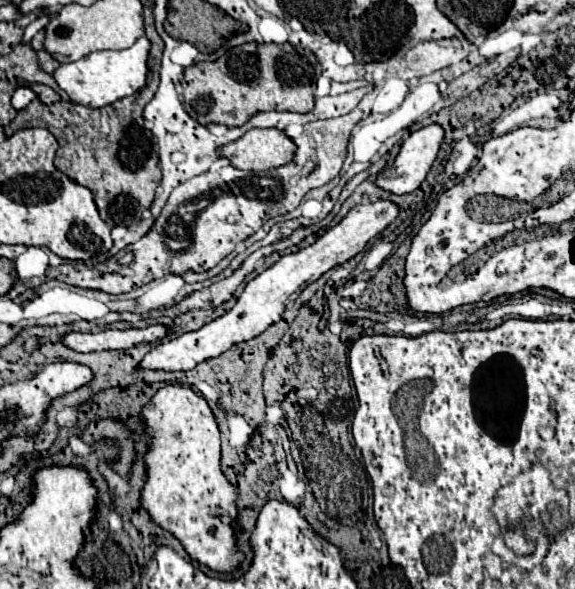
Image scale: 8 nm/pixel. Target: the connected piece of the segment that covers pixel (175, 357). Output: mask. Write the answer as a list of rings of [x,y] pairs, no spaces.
[[[377,201],[377,203],[353,207],[337,225],[327,229],[315,243],[299,249],[297,253],[283,255],[273,267],[265,269],[261,275],[257,275],[253,281],[249,281],[231,311],[227,311],[223,317],[203,325],[197,331],[181,333],[175,339],[159,343],[145,355],[145,359],[141,361],[141,367],[165,369],[165,371],[189,371],[197,363],[201,363],[209,357],[221,355],[231,345],[257,337],[271,323],[277,323],[281,319],[287,305],[293,303],[307,285],[317,281],[331,267],[341,265],[341,263],[349,261],[351,257],[355,257],[359,251],[363,251],[367,241],[373,239],[375,235],[379,235],[395,217],[397,217],[397,207],[389,201]]]

